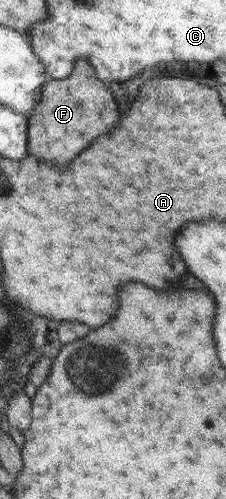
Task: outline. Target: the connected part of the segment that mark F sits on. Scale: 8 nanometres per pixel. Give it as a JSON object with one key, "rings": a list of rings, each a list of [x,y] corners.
{"rings":[[[85,60],[75,62],[73,72],[63,80],[49,80],[41,88],[41,102],[27,117],[27,149],[53,168],[67,168],[79,152],[99,136],[115,130],[121,122],[120,106],[108,83],[99,80],[95,67]]]}

